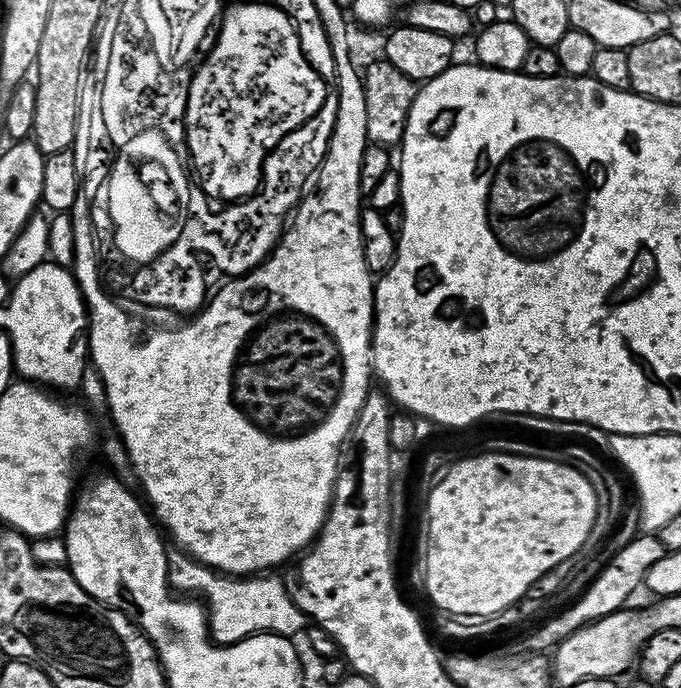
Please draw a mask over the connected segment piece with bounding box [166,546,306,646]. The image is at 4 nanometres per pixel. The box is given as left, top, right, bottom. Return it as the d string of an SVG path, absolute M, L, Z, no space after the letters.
M176 546L168 548L166 574L167 587L173 593L203 603L211 639L221 646L236 644L248 636L255 636L257 632L277 632L280 636L292 638L295 632L305 631L304 611L292 601L287 583L279 580L276 574L229 576L227 572L217 572L215 568L198 562Z

